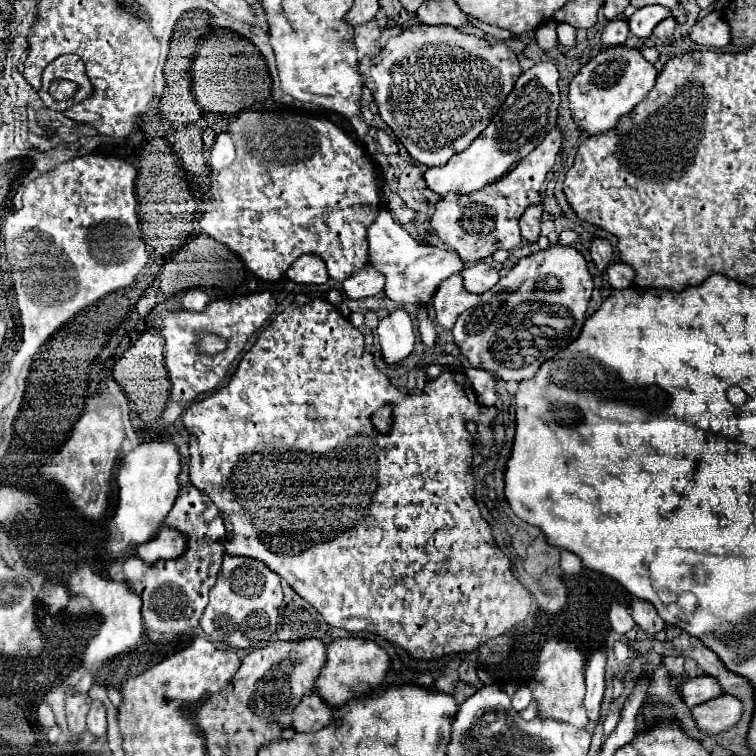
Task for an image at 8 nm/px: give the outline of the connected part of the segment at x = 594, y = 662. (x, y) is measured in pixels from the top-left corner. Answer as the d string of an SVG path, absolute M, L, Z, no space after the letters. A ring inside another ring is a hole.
M600 651L593 652L585 668L586 694L584 708L589 719L598 723L601 719L601 702L605 691L605 668L607 657Z

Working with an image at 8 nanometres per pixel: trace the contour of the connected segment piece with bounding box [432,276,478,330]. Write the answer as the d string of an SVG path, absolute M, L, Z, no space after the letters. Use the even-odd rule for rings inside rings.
M450 276L434 292L432 304L436 310L436 320L442 328L450 330L456 318L470 306L478 302L478 294L472 294L464 288L462 276Z

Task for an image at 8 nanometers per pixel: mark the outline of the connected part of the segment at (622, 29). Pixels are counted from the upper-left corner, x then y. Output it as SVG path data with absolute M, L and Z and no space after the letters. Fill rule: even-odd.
M610 20L600 36L602 48L612 48L612 46L622 46L628 38L628 24L624 20Z

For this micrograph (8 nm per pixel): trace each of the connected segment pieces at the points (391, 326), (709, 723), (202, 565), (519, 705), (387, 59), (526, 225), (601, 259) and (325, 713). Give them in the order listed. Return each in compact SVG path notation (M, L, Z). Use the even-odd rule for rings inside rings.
M394 310L388 318L380 320L380 326L376 332L382 346L382 360L386 364L396 364L402 358L406 358L406 354L412 352L416 334L408 312Z
M732 696L712 698L690 710L698 730L702 730L708 736L728 730L728 726L740 720L740 712L742 712L742 704L738 700L732 700Z
M186 486L180 490L180 496L176 498L176 504L164 524L186 536L186 552L174 560L160 560L152 566L142 562L140 558L128 558L124 562L124 572L126 582L138 592L144 602L144 626L156 632L180 634L190 632L194 626L198 626L198 620L208 604L208 592L214 586L222 566L226 528L218 508L208 500L208 496L204 496L204 492L194 486Z
M520 686L516 690L516 694L512 696L512 706L514 706L516 712L520 712L520 710L524 710L530 704L530 700L532 700L532 694L530 694L528 686Z
M416 24L398 36L392 36L378 56L358 60L358 72L364 86L372 90L380 118L392 128L408 154L424 166L446 164L450 156L468 148L468 144L490 124L522 74L516 54L504 42L488 44L482 38L464 34L452 26L428 24Z
M532 206L524 212L524 216L520 218L520 230L522 236L532 244L538 240L540 236L540 216L542 216L542 206Z
M596 238L590 246L590 256L598 270L606 270L610 264L610 258L612 258L612 244L604 238Z
M308 694L292 712L292 728L296 732L316 732L332 722L332 712L334 708L324 704L320 696Z

